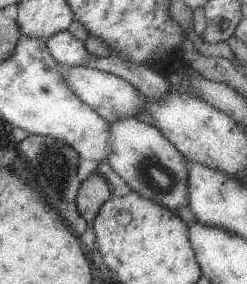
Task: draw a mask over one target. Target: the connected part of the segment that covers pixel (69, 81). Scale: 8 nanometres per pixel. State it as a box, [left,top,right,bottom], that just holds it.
[55,63,143,121]

